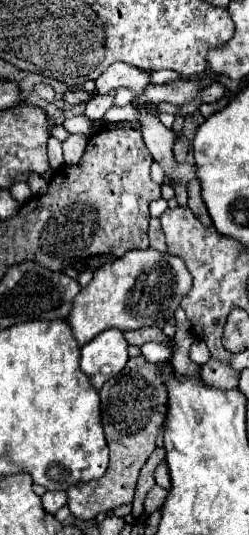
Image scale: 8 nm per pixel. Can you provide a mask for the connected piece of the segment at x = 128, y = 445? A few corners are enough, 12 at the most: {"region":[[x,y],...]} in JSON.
{"region":[[142,355],[100,389],[110,465],[68,491],[78,519],[134,499],[168,393]]}

